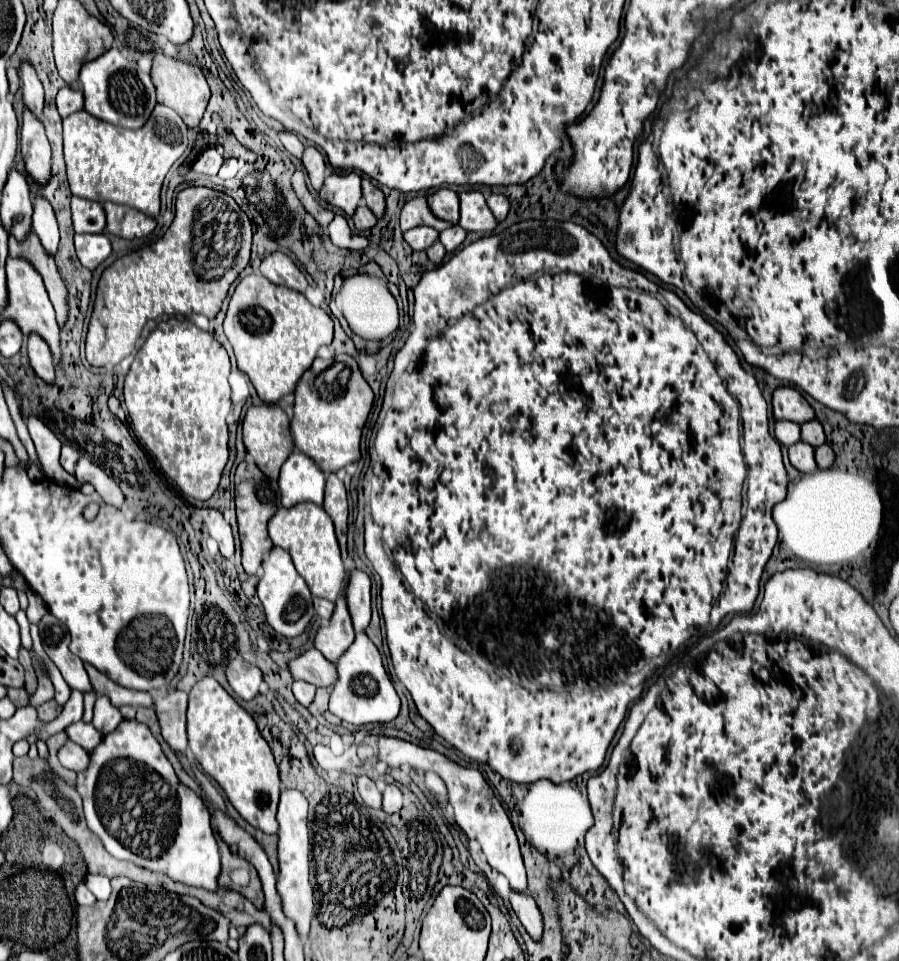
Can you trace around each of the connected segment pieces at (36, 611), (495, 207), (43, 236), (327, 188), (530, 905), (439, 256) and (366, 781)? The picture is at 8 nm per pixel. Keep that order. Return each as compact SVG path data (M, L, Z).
M27 590L27 598L29 598L29 608L27 608L27 618L31 624L39 624L39 620L43 618L43 614L47 614L47 604L43 602L43 598L39 594L35 594L33 590Z
M491 194L487 198L487 204L489 204L491 212L495 214L497 222L503 222L507 218L507 212L509 212L509 200L507 200L507 196L503 196L503 194Z
M43 196L33 198L33 208L35 208L35 212L33 212L33 232L39 236L45 252L55 256L57 246L59 246L59 228L57 228L53 208Z
M355 172L329 174L319 196L327 204L341 208L347 216L353 216L361 202L361 176Z
M513 892L511 894L511 906L513 906L515 914L519 916L521 924L525 926L525 930L529 932L529 936L535 940L541 940L541 936L543 936L543 914L537 908L535 900L529 894Z
M437 240L437 242L427 250L427 256L429 256L429 260L431 260L433 264L441 264L443 258L445 258L445 248L443 248L443 244Z
M361 776L359 782L357 782L357 786L359 786L359 794L361 794L363 802L367 806L375 808L375 810L381 810L381 792L377 790L375 782L371 778L367 778L367 776Z

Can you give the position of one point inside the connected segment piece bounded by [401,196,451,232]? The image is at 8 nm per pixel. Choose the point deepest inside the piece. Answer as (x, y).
(416, 212)

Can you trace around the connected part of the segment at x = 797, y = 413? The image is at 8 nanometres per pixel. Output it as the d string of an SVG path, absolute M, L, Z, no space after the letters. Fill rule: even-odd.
M777 388L773 394L773 414L775 420L789 420L797 424L805 424L815 418L813 408L807 404L807 400L793 388Z

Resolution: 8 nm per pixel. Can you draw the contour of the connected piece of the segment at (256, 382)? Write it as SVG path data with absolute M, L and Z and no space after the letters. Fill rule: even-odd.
M249 274L237 284L227 308L223 328L225 328L225 336L233 346L239 370L251 378L257 396L267 404L275 404L285 394L291 394L303 372L313 364L317 350L323 344L331 344L333 340L333 320L323 308L315 308L297 290L289 290L287 286L277 286L267 278L263 278L261 274Z

